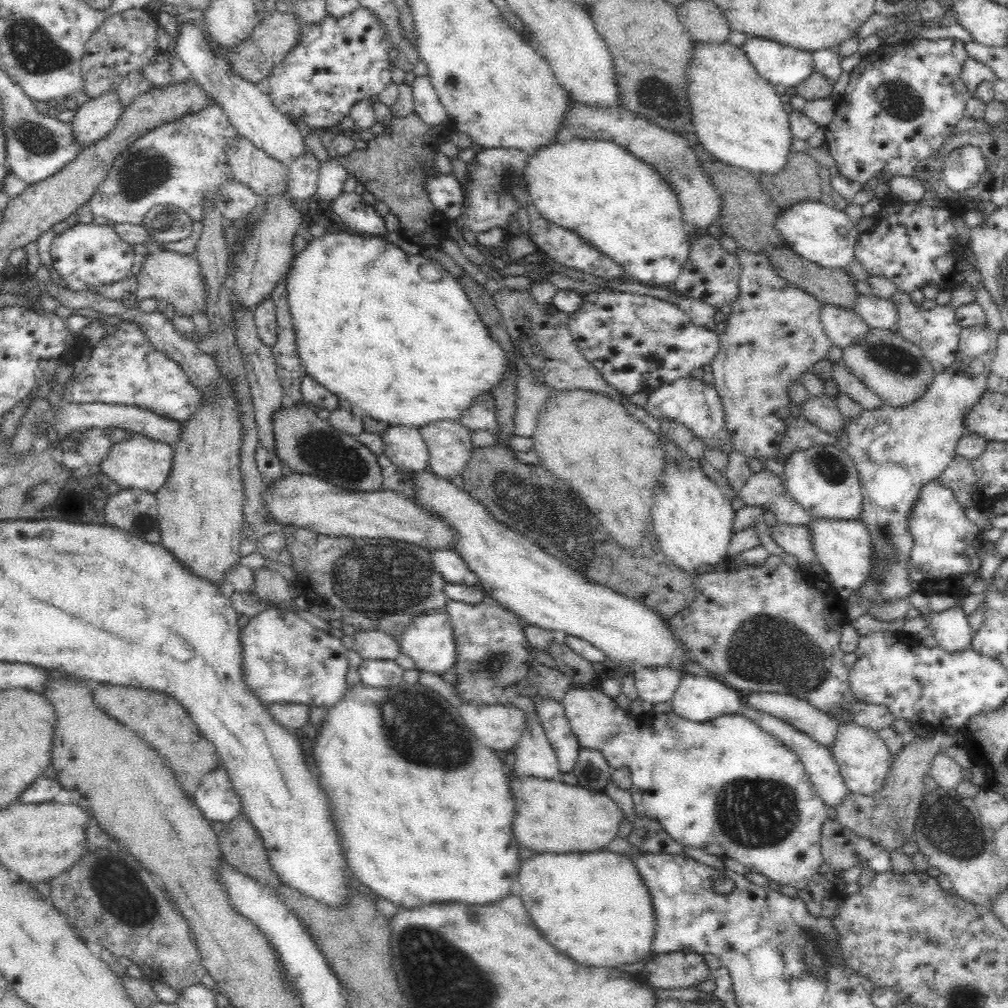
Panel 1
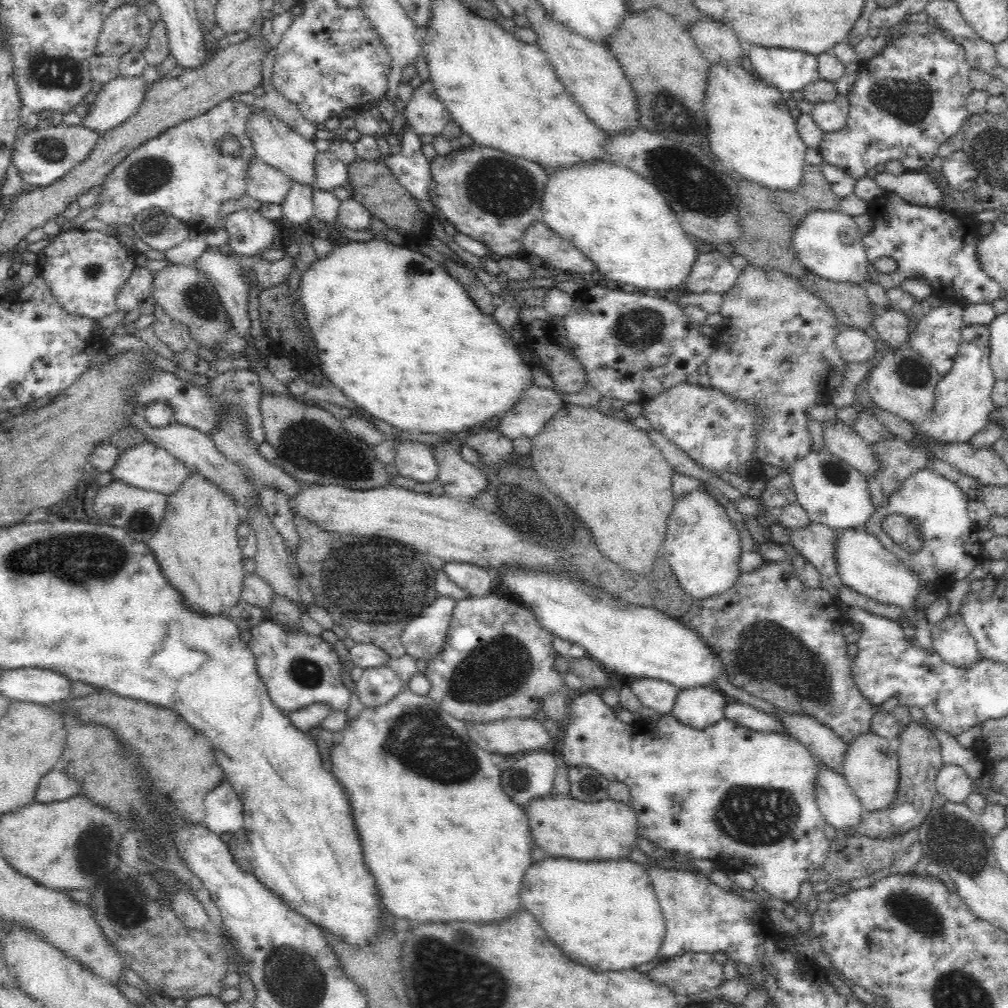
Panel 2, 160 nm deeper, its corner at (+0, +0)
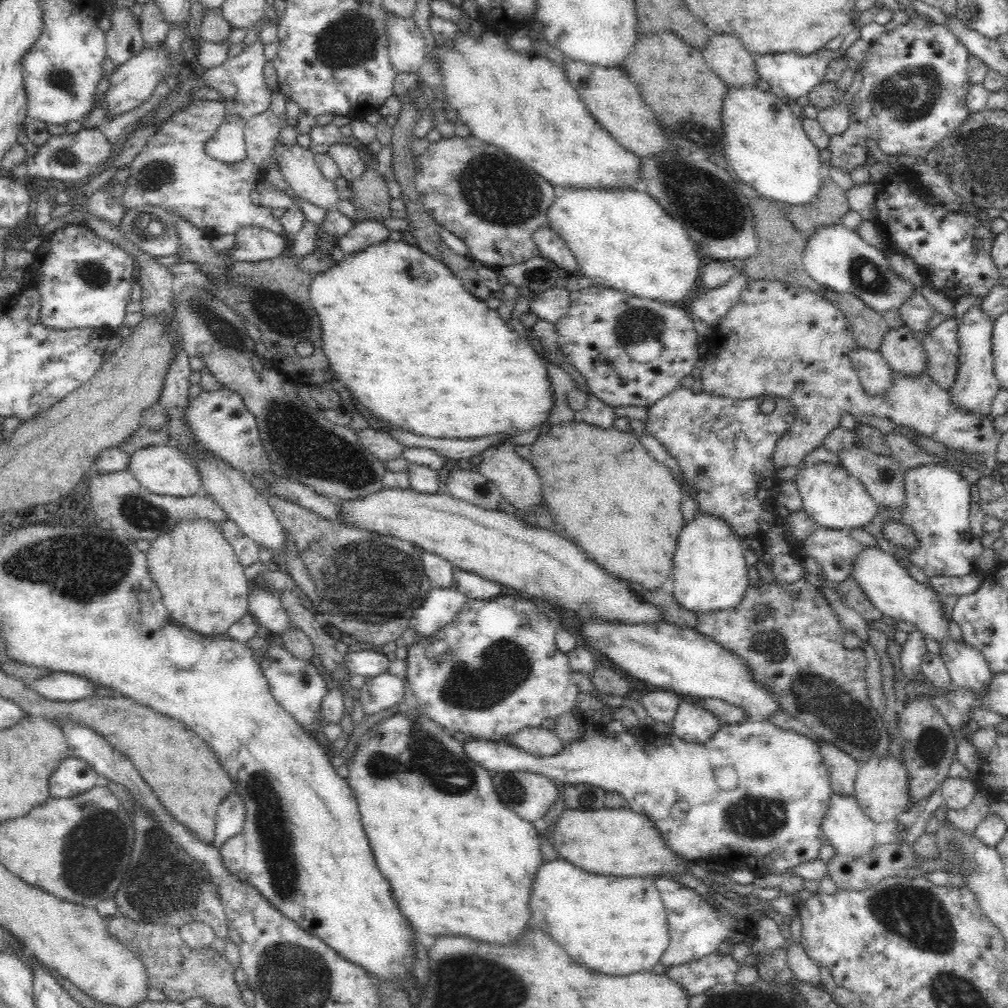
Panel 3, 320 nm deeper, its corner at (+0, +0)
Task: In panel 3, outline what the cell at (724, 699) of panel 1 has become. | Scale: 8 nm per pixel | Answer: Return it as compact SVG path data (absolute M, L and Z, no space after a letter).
M681 698L672 723L673 735L693 744L706 741L721 727L721 722L710 711L694 705L689 698Z

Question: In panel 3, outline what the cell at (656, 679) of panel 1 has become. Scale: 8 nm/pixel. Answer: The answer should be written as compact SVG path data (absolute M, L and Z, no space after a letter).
M659 689L655 692L640 693L637 697L654 722L669 724L674 720L681 697L674 691Z

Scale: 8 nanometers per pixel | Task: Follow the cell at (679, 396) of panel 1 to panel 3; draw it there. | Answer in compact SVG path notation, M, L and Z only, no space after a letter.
M680 386L650 407L648 415L646 430L676 458L684 478L679 484L684 492L691 495L697 510L726 521L732 532L756 552L757 560L764 560L770 566L776 583L785 585L804 579L806 569L802 563L803 555L783 537L777 513L771 509L768 511L772 503L772 488L779 482L776 477L778 469L773 463L775 446L797 418L794 406L788 400L770 394L748 400L731 400L717 398L704 391L695 394Z

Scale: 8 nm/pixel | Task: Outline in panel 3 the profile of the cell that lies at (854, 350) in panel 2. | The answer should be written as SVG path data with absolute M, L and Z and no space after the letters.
M856 347L851 353L851 363L870 396L887 395L893 385L894 373L881 353Z

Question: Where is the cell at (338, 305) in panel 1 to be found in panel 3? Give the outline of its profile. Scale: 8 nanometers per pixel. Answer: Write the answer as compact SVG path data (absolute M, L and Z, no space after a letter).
M403 239L382 240L378 245L370 245L353 255L346 255L342 262L328 269L312 280L310 299L318 312L322 324L322 349L328 357L329 367L336 379L342 380L354 399L366 407L370 416L388 421L394 427L400 427L414 434L432 438L482 438L500 437L507 440L528 430L545 430L548 419L555 406L552 381L542 354L535 350L528 340L506 326L506 320L500 318L496 311L490 309L484 301L478 299L462 287L462 282L452 273L446 264L425 254L416 245L410 245Z

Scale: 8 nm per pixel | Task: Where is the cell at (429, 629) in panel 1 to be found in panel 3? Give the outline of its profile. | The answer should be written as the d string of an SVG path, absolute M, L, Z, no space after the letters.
M432 587L426 594L424 604L413 612L408 631L402 636L402 643L410 645L410 637L432 637L438 630L452 622L468 602L467 596L457 588Z

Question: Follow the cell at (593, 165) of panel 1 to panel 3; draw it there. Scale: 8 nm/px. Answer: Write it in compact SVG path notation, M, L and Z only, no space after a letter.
M565 188L556 193L554 202L550 206L548 211L548 225L560 239L562 239L566 246L570 249L570 252L574 255L576 263L578 264L579 270L577 274L584 277L590 278L592 285L614 290L628 296L634 296L638 299L652 300L660 304L668 304L675 308L687 307L689 295L692 292L696 282L701 275L701 268L704 265L704 259L700 255L699 246L694 242L685 229L678 221L674 220L660 205L656 199L652 198L644 189L636 191L636 189L596 189L585 188L585 189L572 189Z

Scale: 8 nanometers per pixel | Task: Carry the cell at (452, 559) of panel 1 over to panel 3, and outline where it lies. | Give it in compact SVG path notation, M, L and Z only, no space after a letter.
M453 567L453 587L463 592L468 599L490 600L501 594L503 586L474 572Z

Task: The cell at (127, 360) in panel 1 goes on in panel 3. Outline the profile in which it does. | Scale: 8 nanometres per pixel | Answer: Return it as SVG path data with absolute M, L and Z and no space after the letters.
M224 387L216 391L202 390L196 398L190 399L186 421L203 448L232 468L246 474L261 475L272 472L271 461L260 442L256 420L246 409L238 393Z

